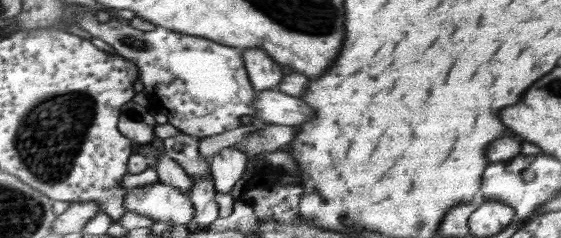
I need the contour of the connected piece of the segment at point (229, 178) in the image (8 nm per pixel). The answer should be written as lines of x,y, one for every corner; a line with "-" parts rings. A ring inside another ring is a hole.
232,146
213,155
209,163
217,193
231,194
241,187
241,176
249,163
249,157

